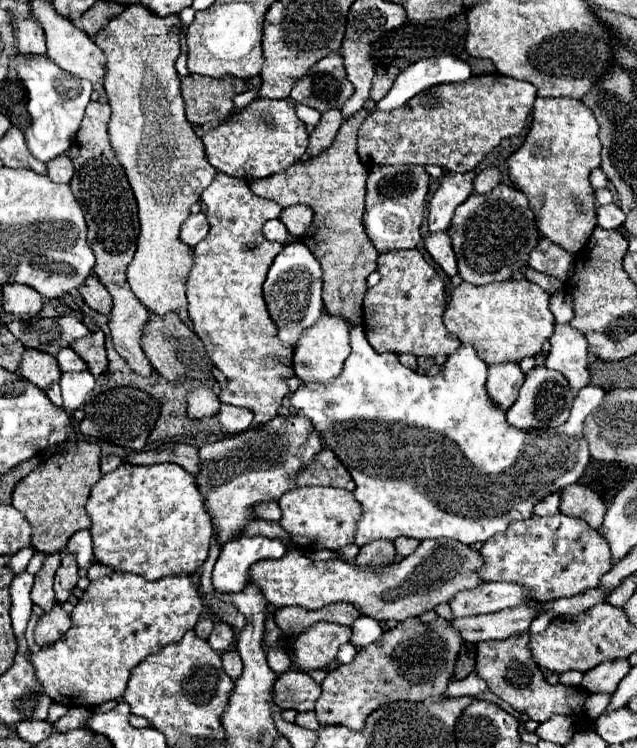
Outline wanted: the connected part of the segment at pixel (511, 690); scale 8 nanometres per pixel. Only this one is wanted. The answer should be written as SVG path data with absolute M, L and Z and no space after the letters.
M528 634L508 638L508 640L490 640L478 644L476 654L476 674L486 680L492 694L496 694L500 700L510 704L516 712L524 712L534 722L546 722L556 714L570 716L578 726L588 724L588 716L584 712L584 702L588 698L586 690L580 686L552 686L544 680L540 668L532 660L532 654L528 650Z

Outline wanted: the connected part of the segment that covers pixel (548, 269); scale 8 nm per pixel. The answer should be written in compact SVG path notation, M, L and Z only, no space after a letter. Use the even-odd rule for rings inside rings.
M548 238L538 240L536 248L530 252L530 262L528 262L534 270L552 276L560 282L566 282L568 278L574 276L574 260L572 254L566 252L564 248L558 248L558 244L554 244Z

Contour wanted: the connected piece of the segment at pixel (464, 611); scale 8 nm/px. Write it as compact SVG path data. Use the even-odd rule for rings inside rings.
M482 582L472 590L462 590L450 600L454 618L492 614L510 606L520 606L530 598L526 588L508 582Z

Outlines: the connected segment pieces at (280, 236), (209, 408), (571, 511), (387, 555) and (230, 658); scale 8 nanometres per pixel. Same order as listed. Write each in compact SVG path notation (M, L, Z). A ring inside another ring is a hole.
M276 218L276 220L268 220L264 224L264 236L268 240L274 240L274 242L284 242L288 238L288 230L286 226Z
M198 386L198 388L190 390L188 396L186 396L186 402L188 402L188 416L192 420L202 420L202 418L208 418L208 416L216 416L218 408L222 406L216 392L208 386Z
M570 484L570 488L562 490L560 496L560 512L566 516L576 516L586 520L594 530L600 528L606 504L600 500L596 492L582 484Z
M374 540L360 548L356 564L392 564L396 556L392 540Z
M228 650L222 654L222 664L224 664L224 672L232 678L238 680L238 676L242 676L242 658L236 650Z

